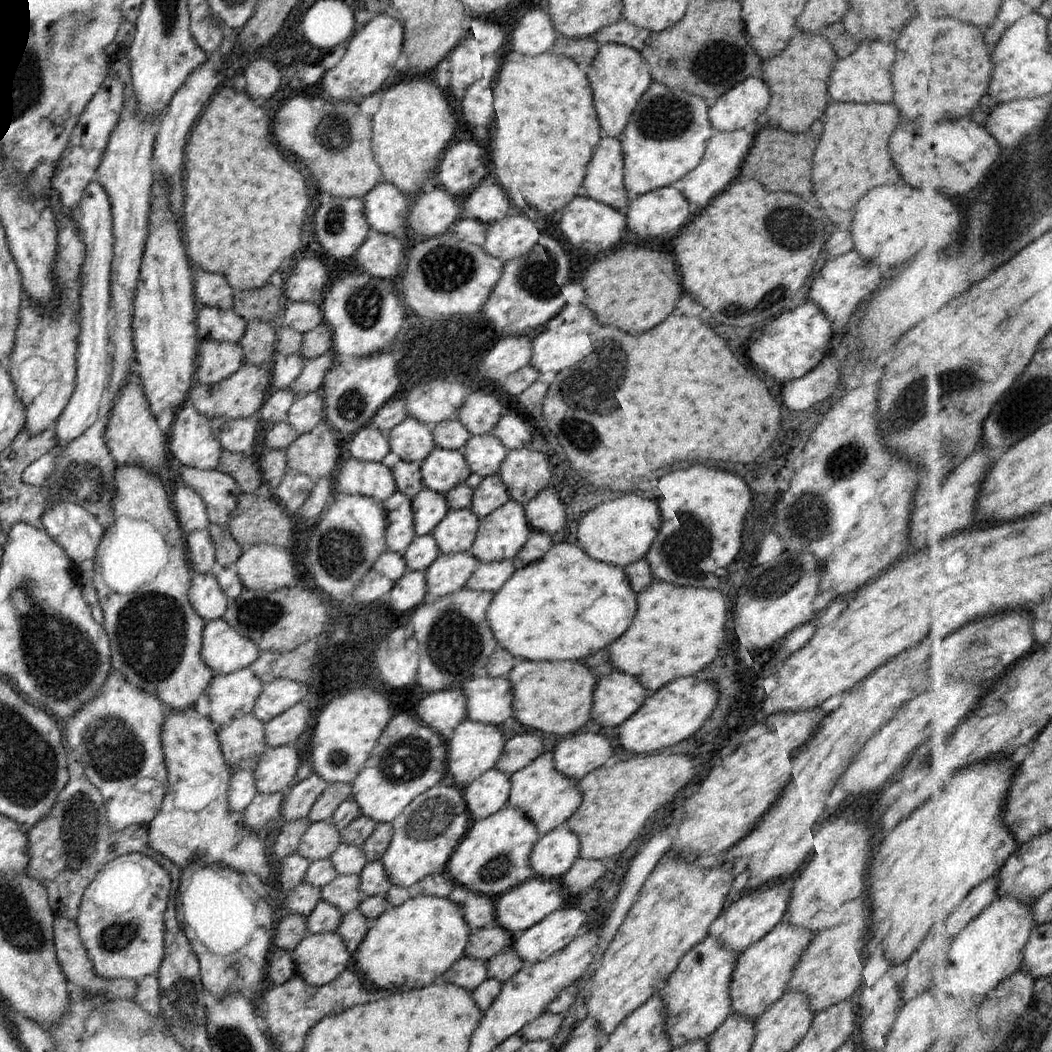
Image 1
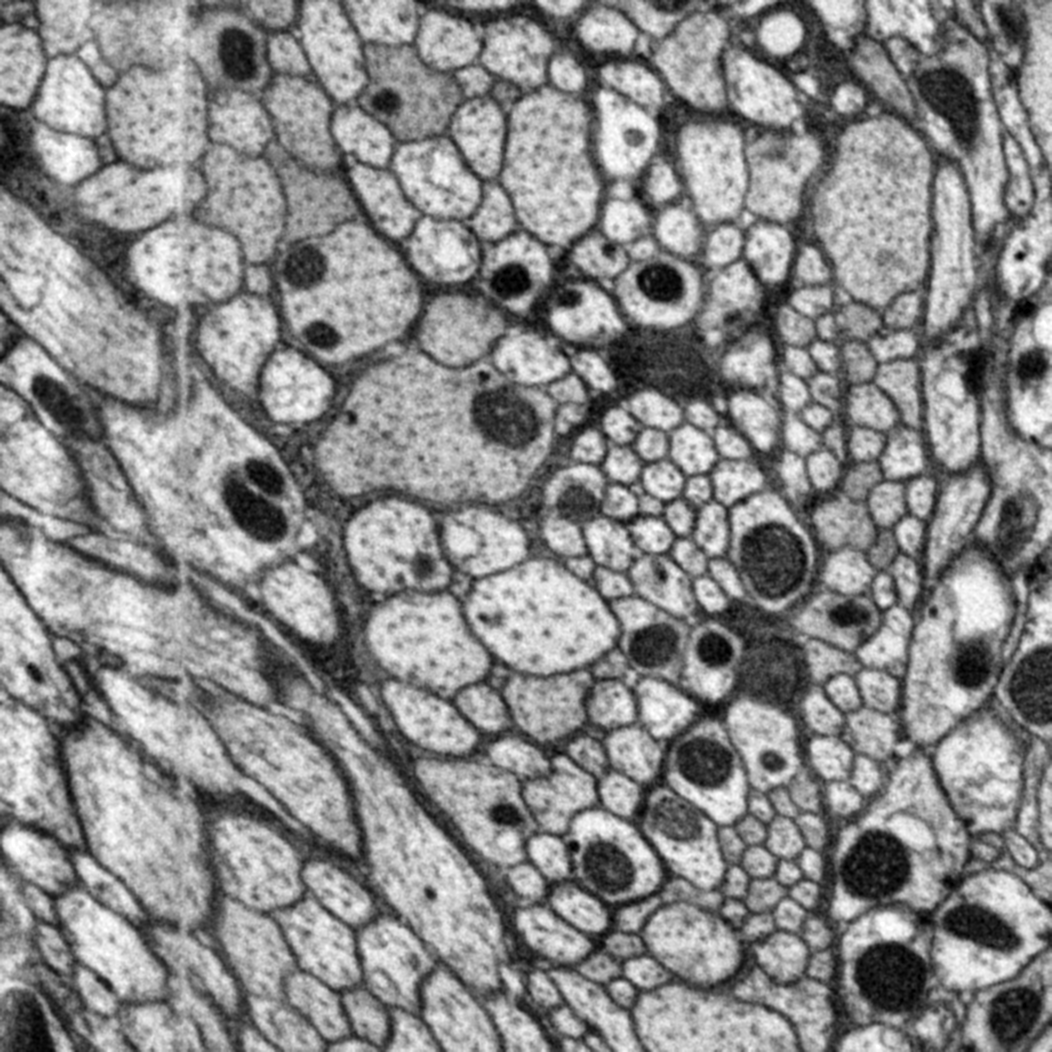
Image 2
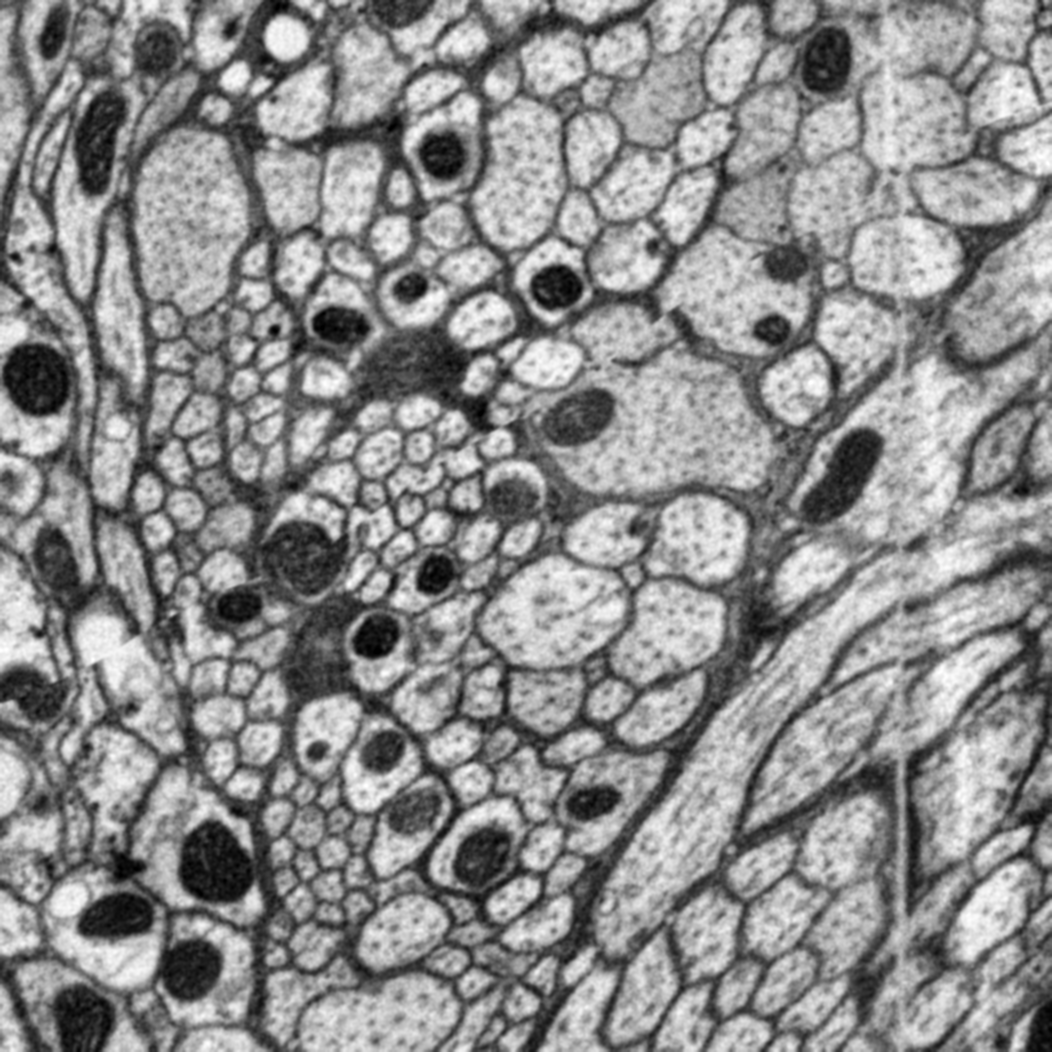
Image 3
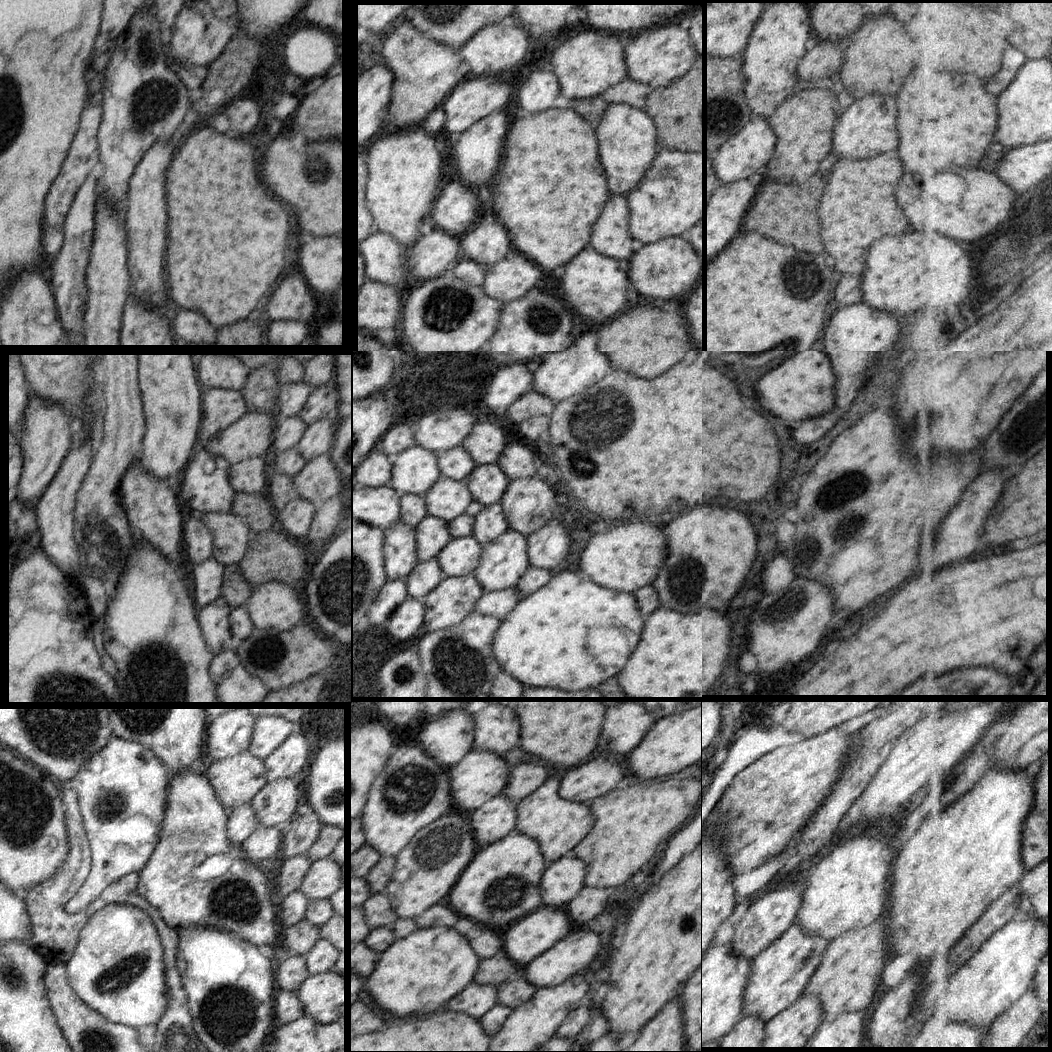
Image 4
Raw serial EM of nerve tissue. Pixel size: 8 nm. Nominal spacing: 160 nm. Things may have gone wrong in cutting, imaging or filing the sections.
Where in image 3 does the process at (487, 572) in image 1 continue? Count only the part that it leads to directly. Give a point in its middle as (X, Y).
(476, 578)

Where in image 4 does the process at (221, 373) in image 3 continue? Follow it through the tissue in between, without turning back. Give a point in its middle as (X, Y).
(260, 394)

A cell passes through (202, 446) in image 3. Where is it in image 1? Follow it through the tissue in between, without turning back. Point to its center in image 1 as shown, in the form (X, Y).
(240, 435)

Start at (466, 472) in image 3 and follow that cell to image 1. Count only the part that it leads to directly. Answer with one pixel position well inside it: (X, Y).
(485, 454)

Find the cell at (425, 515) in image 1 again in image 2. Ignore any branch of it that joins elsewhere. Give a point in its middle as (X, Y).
(680, 516)

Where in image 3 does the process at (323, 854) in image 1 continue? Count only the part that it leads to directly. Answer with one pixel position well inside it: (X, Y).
(308, 829)

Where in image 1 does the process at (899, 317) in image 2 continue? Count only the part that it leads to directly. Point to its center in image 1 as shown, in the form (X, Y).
(211, 289)

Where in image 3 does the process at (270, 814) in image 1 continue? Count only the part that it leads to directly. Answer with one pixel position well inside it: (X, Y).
(247, 785)

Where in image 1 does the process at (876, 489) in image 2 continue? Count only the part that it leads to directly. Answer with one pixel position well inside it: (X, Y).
(220, 492)

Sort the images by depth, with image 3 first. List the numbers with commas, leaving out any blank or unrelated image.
3, 2, 4, 1

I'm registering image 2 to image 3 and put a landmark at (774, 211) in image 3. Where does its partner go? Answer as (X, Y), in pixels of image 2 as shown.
(292, 211)

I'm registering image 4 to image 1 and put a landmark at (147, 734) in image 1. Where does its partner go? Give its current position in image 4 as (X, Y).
(136, 779)

